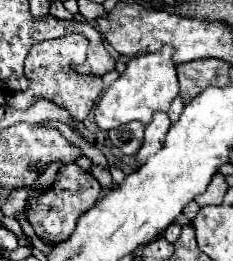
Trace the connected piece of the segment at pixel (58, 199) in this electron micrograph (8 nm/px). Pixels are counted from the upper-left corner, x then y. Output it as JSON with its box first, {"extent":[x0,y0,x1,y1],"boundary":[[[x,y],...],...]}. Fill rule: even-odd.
{"extent":[25,164,103,242],"boundary":[[[67,164],[61,170],[61,174],[57,176],[57,182],[53,182],[53,188],[45,190],[45,194],[41,196],[39,202],[27,204],[25,214],[39,238],[61,242],[71,236],[79,216],[97,204],[97,200],[101,198],[101,192],[103,192],[103,188],[93,174],[83,172],[77,164]]]}

